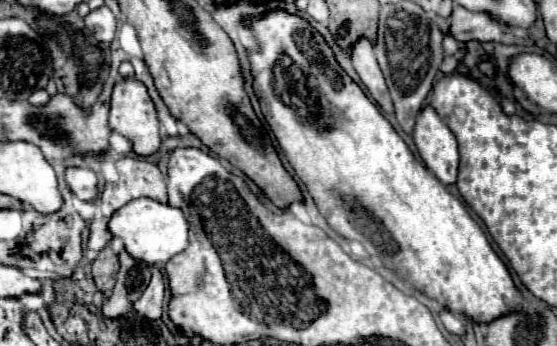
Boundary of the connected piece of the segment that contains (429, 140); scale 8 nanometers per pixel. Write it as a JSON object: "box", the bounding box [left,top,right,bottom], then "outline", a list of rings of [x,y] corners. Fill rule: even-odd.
{"box":[413,105,459,185],"outline":[[[431,105],[423,107],[417,117],[413,141],[427,169],[443,185],[457,181],[459,151],[457,151],[455,135],[449,131],[449,127],[441,121],[441,117]]]}

